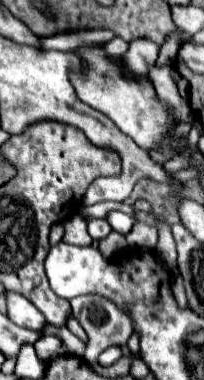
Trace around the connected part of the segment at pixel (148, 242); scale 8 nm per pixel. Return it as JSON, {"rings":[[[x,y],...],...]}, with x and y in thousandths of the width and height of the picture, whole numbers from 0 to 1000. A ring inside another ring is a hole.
{"rings":[[[672,584],[652,595],[652,605],[613,621],[642,653],[721,653],[750,658],[770,642],[770,600],[730,595],[730,589],[691,589]]]}

